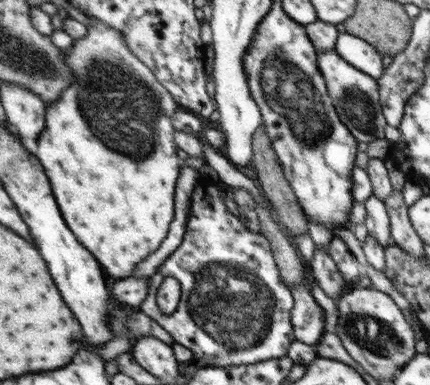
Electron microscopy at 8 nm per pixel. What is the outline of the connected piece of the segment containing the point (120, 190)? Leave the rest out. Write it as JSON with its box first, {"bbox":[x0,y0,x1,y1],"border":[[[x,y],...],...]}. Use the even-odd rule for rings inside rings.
{"bbox":[34,16,179,281],"border":[[[93,16],[87,18],[91,21],[91,26],[86,27],[87,35],[74,39],[73,47],[64,54],[64,64],[73,72],[73,81],[61,92],[61,98],[47,104],[47,123],[34,154],[44,166],[64,219],[73,224],[80,243],[95,254],[105,272],[118,281],[131,276],[137,264],[159,248],[173,220],[173,190],[179,178],[179,146],[172,120],[177,104],[154,70],[130,52],[118,30]],[[105,152],[117,154],[115,166],[105,166]]]}

